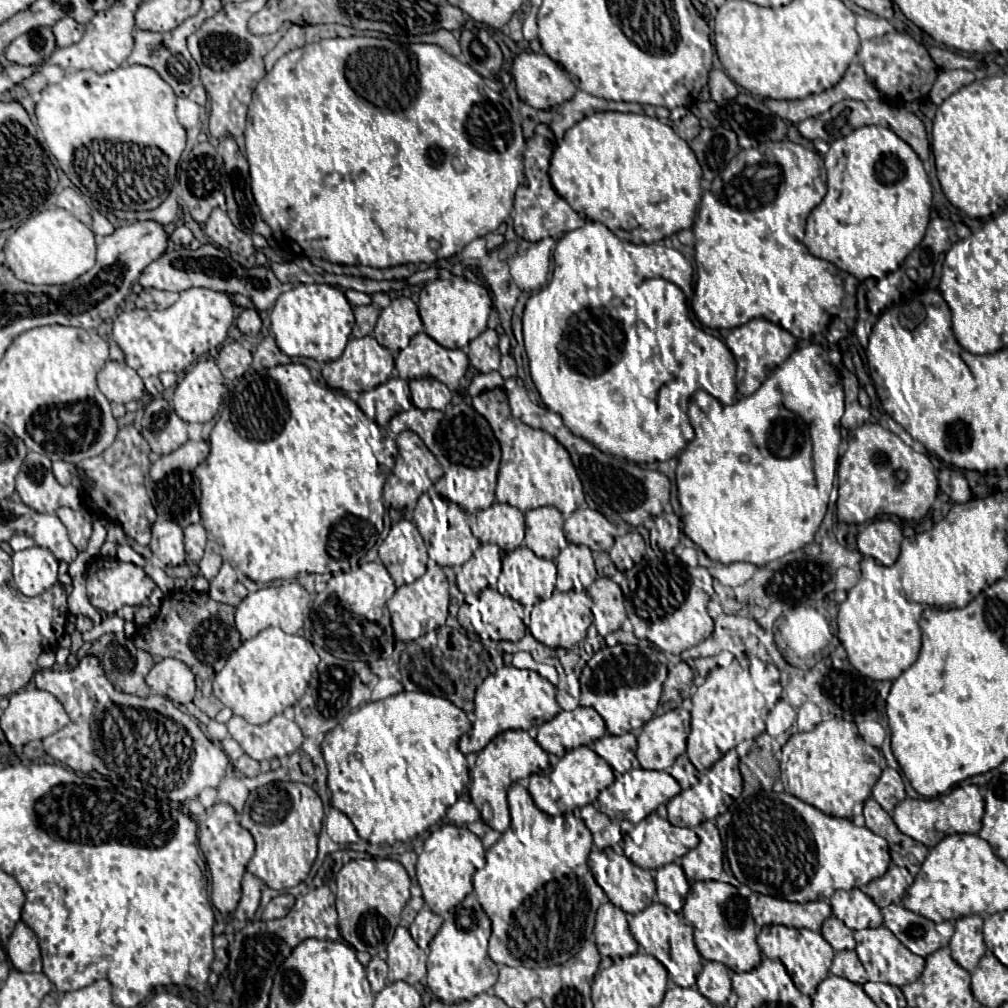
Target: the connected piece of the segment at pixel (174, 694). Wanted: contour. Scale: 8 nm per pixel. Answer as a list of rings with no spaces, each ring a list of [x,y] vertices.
[[[165,658],[159,664],[155,664],[147,674],[145,682],[157,694],[167,696],[179,704],[187,704],[195,696],[193,672],[187,668],[187,664],[175,658]]]

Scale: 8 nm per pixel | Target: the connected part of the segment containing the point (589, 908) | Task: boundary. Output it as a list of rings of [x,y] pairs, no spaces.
[[[511,784],[509,792],[507,792],[507,798],[509,798],[509,810],[511,810],[511,828],[501,835],[501,838],[497,841],[495,846],[491,846],[487,850],[487,864],[483,870],[477,870],[475,876],[473,876],[473,886],[475,886],[475,894],[479,898],[479,904],[483,906],[485,914],[489,916],[491,924],[493,924],[493,934],[491,934],[491,940],[489,940],[489,956],[495,964],[505,964],[505,966],[527,966],[527,968],[537,968],[537,966],[555,966],[555,964],[563,964],[567,962],[571,956],[575,956],[575,952],[579,952],[579,948],[583,946],[585,940],[591,938],[593,934],[593,924],[595,924],[595,912],[597,908],[601,906],[601,900],[605,898],[607,902],[607,896],[605,892],[597,886],[595,878],[591,876],[591,870],[587,868],[587,856],[589,856],[589,850],[591,850],[591,832],[589,828],[583,824],[581,818],[575,818],[573,812],[567,812],[559,816],[547,816],[545,812],[541,812],[533,798],[529,796],[527,788],[519,786],[519,784]]]

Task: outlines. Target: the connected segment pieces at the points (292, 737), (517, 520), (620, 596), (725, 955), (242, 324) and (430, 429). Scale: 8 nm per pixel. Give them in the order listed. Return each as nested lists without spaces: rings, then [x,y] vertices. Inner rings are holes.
[[[231,716],[227,730],[245,754],[259,762],[289,756],[303,744],[301,728],[285,716],[275,716],[261,726],[253,726],[241,716]]]
[[[495,502],[477,514],[481,544],[497,544],[505,552],[521,546],[525,536],[525,516],[521,510]]]
[[[597,578],[587,588],[587,592],[591,594],[593,602],[603,610],[603,614],[607,616],[611,630],[617,630],[621,626],[621,622],[627,618],[625,616],[625,596],[621,588],[611,578]]]
[[[711,880],[709,882],[695,882],[685,898],[683,916],[693,924],[695,946],[705,960],[717,960],[733,972],[749,972],[761,962],[761,950],[755,942],[755,936],[757,936],[755,922],[753,922],[751,912],[747,908],[747,900],[743,896],[739,896],[735,886],[725,884],[725,882],[711,882]]]
[[[245,308],[239,318],[237,318],[237,328],[241,334],[247,334],[247,336],[257,336],[259,330],[261,330],[261,318],[257,314],[257,310],[253,308]]]
[[[413,406],[408,411],[393,416],[389,426],[395,434],[407,429],[413,430],[425,444],[425,440],[429,440],[429,442],[433,440],[435,428],[437,428],[441,418],[443,418],[443,412],[436,410],[423,411]]]

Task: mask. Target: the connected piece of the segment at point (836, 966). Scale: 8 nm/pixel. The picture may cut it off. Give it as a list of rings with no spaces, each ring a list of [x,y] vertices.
[[[843,950],[843,952],[835,954],[835,960],[831,964],[831,974],[843,976],[855,984],[867,982],[867,972],[865,972],[863,964],[859,962],[859,958],[853,950]]]

